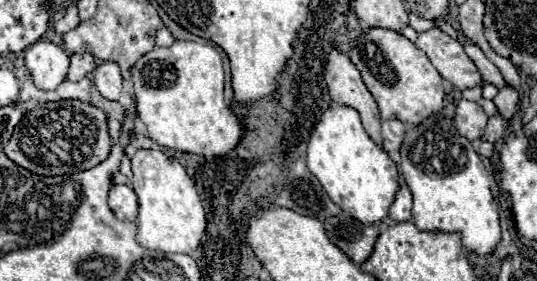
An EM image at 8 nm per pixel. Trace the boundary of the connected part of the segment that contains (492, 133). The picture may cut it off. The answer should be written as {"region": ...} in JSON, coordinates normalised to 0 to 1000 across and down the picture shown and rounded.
{"region":[[[931,409],[912,416],[912,423],[909,423],[909,452],[905,452],[898,495],[901,495],[901,502],[912,502],[912,509],[924,509],[931,488],[939,488],[942,445],[946,445],[946,438],[942,438]]]}

